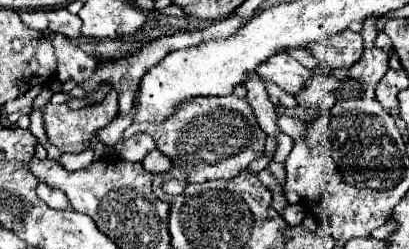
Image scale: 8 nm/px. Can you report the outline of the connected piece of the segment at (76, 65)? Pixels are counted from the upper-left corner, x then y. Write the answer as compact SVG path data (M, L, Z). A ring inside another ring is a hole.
M42 32L46 34L46 38L50 40L50 44L54 46L56 52L56 60L58 60L58 70L56 70L56 78L60 82L66 80L74 80L74 82L84 82L86 78L92 76L98 60L94 60L94 56L86 54L82 48L78 48L76 44L72 44L72 40L66 40L66 36L56 34L56 32Z

